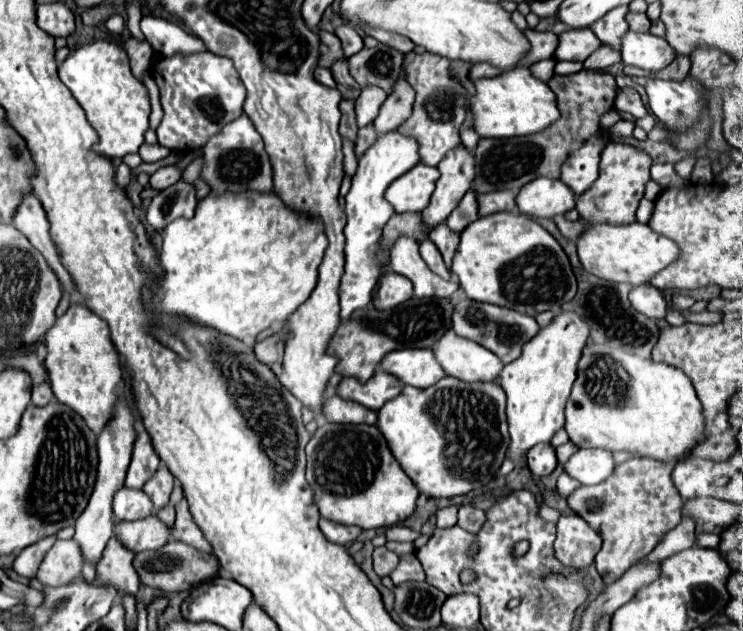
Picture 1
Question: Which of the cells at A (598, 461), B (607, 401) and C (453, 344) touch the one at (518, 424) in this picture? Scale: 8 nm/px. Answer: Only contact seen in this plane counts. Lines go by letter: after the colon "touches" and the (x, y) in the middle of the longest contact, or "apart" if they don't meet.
A: apart
B: touches (573, 382)
C: touches (499, 373)

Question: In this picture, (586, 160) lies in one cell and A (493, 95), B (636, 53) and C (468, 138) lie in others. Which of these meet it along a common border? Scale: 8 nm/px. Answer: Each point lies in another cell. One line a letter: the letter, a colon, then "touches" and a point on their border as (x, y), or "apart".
A: apart
B: apart
C: apart

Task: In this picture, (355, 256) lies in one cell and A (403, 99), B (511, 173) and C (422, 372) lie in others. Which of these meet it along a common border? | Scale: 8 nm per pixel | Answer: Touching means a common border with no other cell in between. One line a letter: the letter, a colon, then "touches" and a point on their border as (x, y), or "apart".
A: touches (387, 132)
B: apart
C: apart

